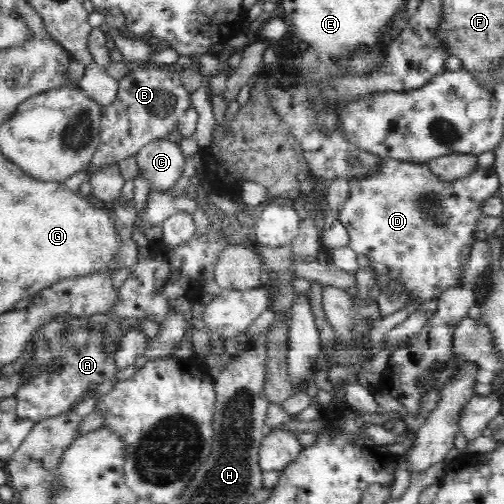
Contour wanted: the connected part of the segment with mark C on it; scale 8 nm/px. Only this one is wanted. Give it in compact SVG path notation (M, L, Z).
M160 138L143 146L134 155L139 174L150 184L152 190L168 190L180 180L185 168L185 156L179 143Z

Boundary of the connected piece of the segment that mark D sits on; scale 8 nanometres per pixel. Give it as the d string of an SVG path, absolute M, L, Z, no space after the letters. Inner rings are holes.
M385 159L378 174L349 182L350 195L339 212L338 220L349 234L349 247L356 254L382 263L389 280L396 280L408 290L409 299L438 298L452 286L462 286L462 270L474 244L478 220L483 217L482 204L488 197L499 194L500 179L492 168L480 168L453 181L444 181L434 175L426 164L405 163Z

